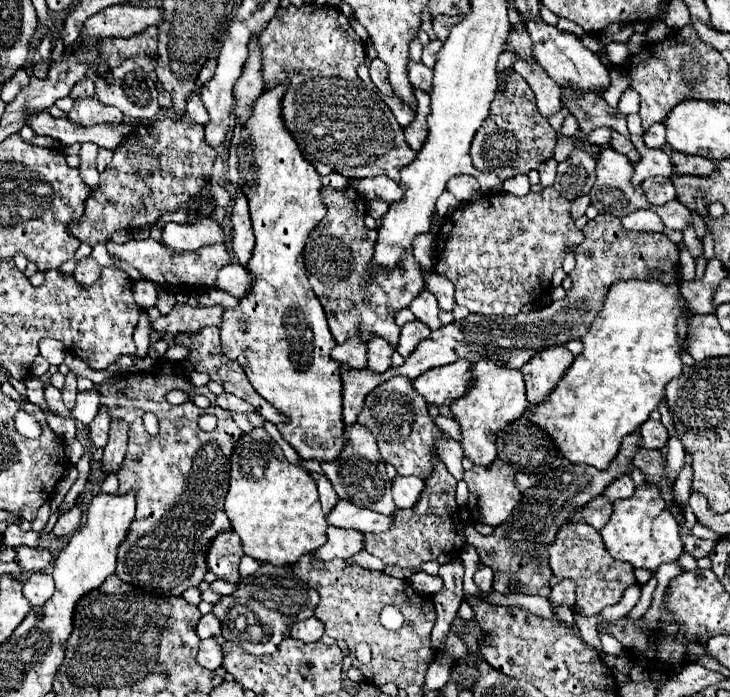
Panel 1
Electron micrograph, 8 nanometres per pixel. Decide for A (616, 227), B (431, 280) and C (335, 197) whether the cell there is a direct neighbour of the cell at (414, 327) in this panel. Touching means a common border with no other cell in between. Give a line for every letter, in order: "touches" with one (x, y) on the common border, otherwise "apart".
A: touches (418, 344)
B: apart
C: touches (399, 337)

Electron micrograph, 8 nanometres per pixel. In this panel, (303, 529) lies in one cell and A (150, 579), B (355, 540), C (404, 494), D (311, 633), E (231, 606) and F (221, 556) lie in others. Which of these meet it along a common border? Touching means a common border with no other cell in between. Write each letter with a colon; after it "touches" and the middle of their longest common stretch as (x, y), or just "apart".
A: touches (229, 483)
B: touches (325, 541)
C: apart
D: apart
E: touches (275, 565)
F: touches (240, 540)

